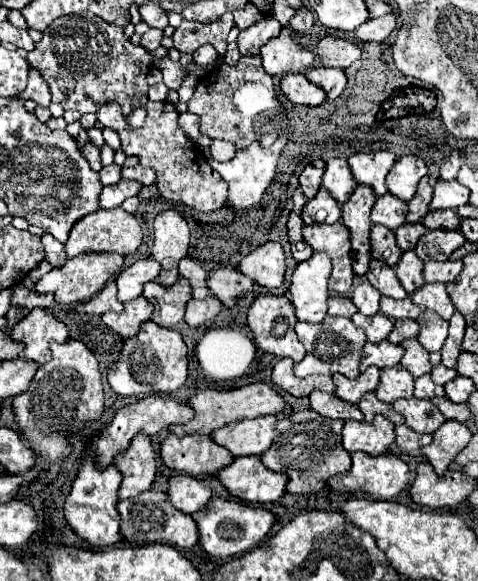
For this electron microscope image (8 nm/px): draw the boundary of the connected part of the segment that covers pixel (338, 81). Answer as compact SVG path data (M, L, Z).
M314 68L306 72L306 78L320 86L326 92L326 100L334 100L342 94L346 86L346 76L344 70L332 70L332 68Z

